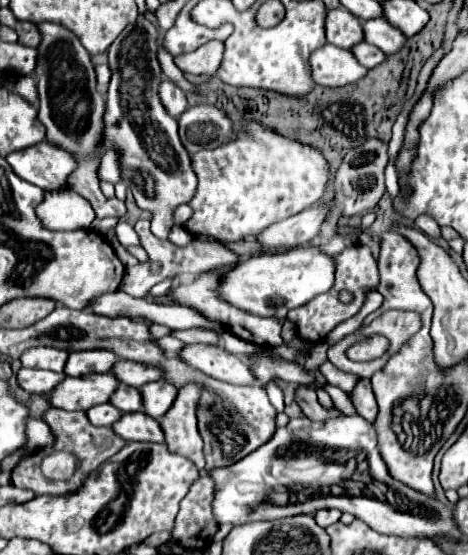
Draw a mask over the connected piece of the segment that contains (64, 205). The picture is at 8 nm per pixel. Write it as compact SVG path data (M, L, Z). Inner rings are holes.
M73 190L47 192L37 208L37 216L49 230L89 228L95 219L89 202Z

